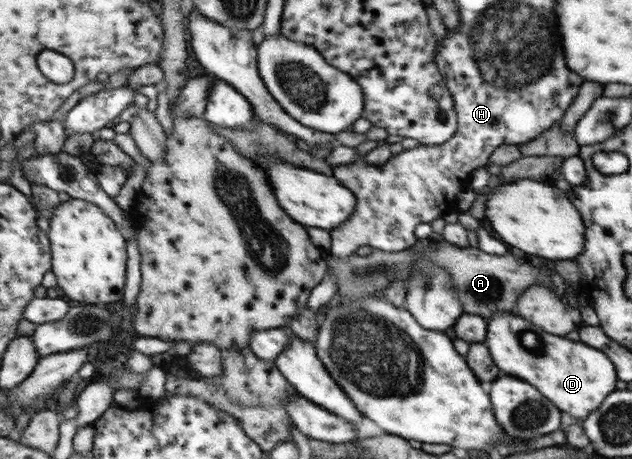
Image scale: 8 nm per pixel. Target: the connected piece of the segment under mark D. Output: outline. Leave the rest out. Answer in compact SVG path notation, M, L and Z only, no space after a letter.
M496 312L494 318L489 318L486 322L486 336L482 344L489 350L501 375L530 383L530 386L558 410L566 412L572 418L584 420L590 413L594 413L615 389L615 366L601 350L544 332L541 327L534 326L514 313Z

